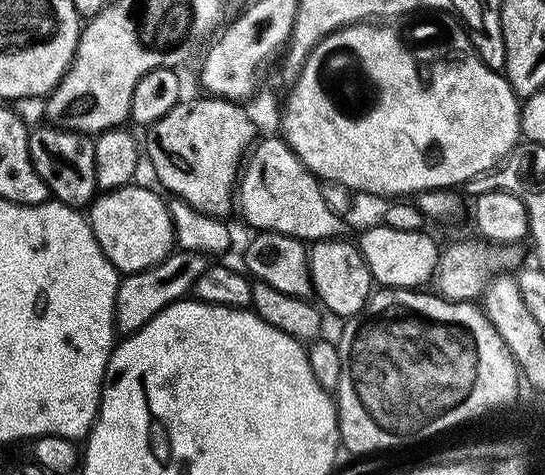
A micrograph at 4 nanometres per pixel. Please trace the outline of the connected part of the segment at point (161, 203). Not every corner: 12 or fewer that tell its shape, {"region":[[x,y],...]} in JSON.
{"region":[[117,188],[90,208],[124,276],[167,265],[178,224],[159,191]]}

